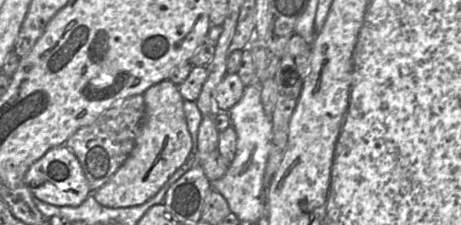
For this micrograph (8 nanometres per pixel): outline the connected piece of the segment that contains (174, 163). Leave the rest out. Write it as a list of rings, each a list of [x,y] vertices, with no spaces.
[[[169,79],[149,87],[144,93],[144,118],[135,146],[115,174],[93,193],[105,207],[132,207],[152,198],[174,172],[193,154],[183,101],[178,86]]]

